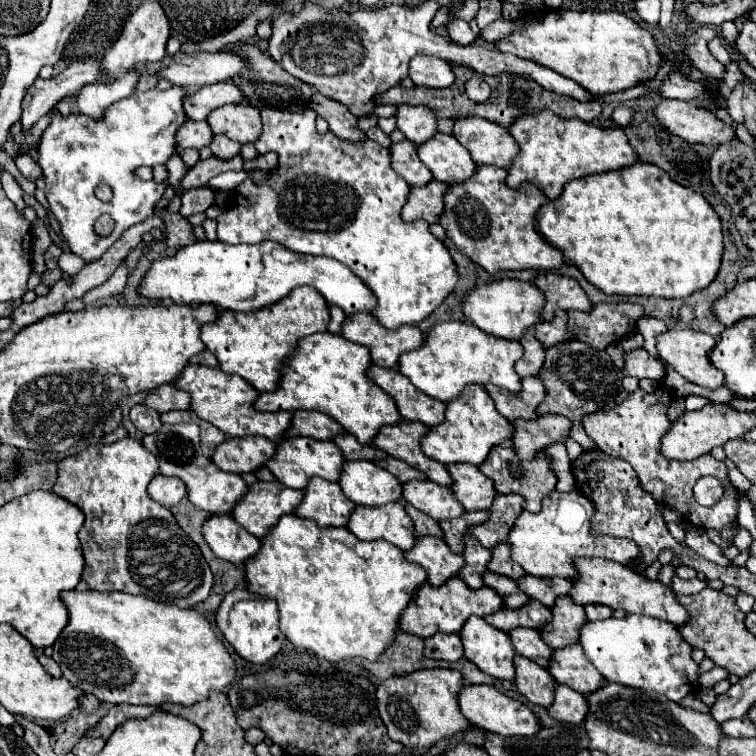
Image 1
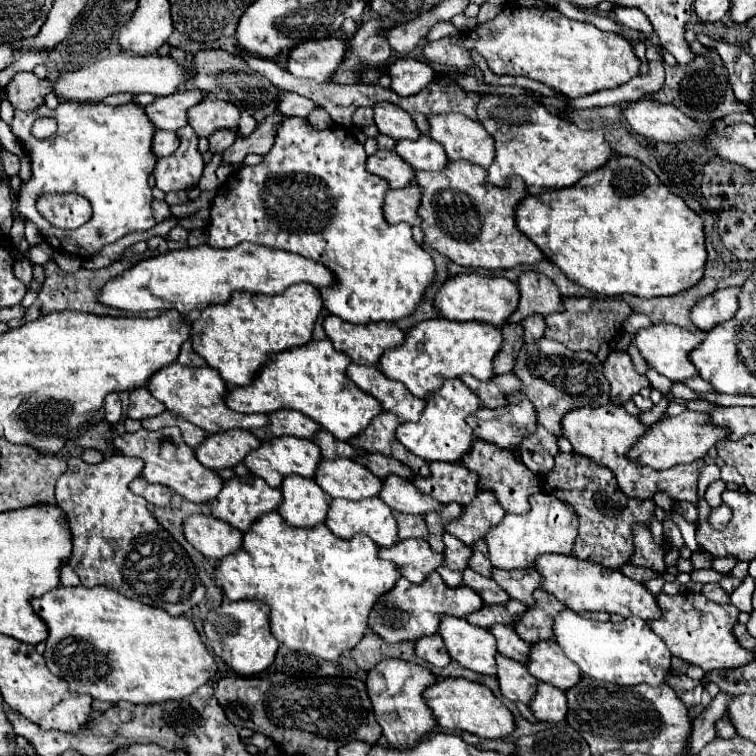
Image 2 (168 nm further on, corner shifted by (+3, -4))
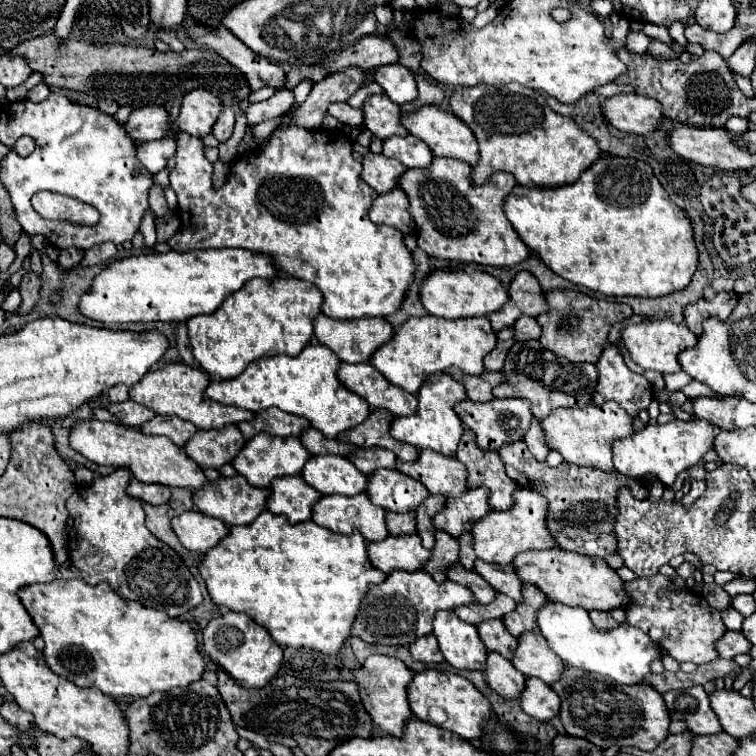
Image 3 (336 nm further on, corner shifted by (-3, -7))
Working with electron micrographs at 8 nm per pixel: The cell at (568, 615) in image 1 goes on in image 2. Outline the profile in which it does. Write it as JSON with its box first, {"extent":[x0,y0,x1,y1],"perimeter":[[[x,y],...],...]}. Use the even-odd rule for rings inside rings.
{"extent":[513,589,565,643],"perimeter":[[[537,589],[533,593],[533,599],[535,603],[519,617],[513,629],[527,643],[553,639],[553,617],[565,607],[561,605],[561,601],[557,601],[553,595],[545,593],[543,589]]]}

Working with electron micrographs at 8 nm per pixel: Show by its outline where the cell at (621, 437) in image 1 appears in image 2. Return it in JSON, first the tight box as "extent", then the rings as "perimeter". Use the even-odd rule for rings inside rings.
{"extent":[561,405,703,503],"perimeter":[[[603,405],[597,409],[579,407],[579,409],[569,411],[561,419],[561,427],[563,427],[563,437],[573,445],[573,451],[591,459],[597,465],[607,467],[613,473],[613,477],[617,479],[619,489],[627,497],[651,499],[657,491],[665,491],[671,499],[697,503],[697,473],[699,473],[699,467],[703,465],[703,461],[699,461],[699,463],[695,461],[689,465],[677,465],[667,471],[649,469],[649,467],[629,461],[625,457],[625,453],[631,449],[631,445],[637,443],[637,439],[641,437],[641,433],[647,431],[647,427],[641,425],[639,417],[629,415],[623,407],[617,407],[617,405]]]}

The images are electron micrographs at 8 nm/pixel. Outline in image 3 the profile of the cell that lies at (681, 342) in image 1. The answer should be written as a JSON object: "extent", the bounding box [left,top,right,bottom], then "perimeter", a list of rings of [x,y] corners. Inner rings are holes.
{"extent":[621,320,697,374],"perimeter":[[[647,320],[639,324],[629,324],[623,328],[621,338],[625,342],[625,348],[631,352],[631,358],[645,370],[655,370],[661,374],[675,374],[681,372],[679,354],[685,348],[691,348],[697,342],[697,336],[685,328],[685,324],[675,324],[671,320]]]}

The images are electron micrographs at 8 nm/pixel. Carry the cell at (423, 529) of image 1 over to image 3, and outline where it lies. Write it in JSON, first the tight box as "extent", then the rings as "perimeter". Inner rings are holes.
{"extent":[387,512,415,536],"perimeter":[[[387,512],[387,528],[391,536],[415,534],[415,512],[407,512],[407,514]]]}

